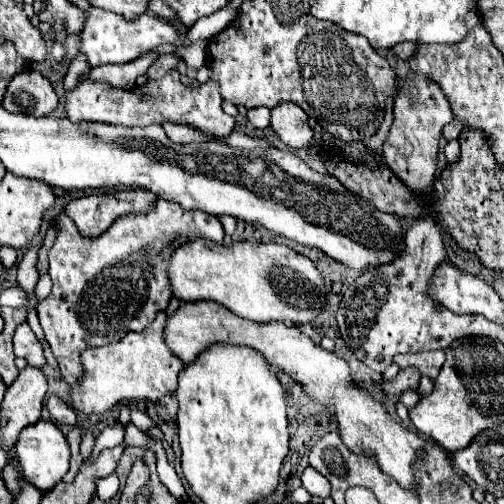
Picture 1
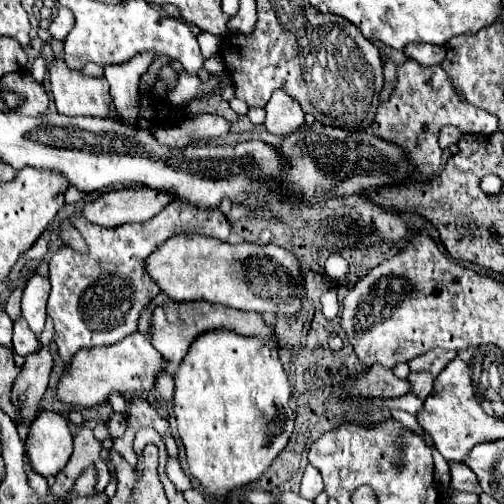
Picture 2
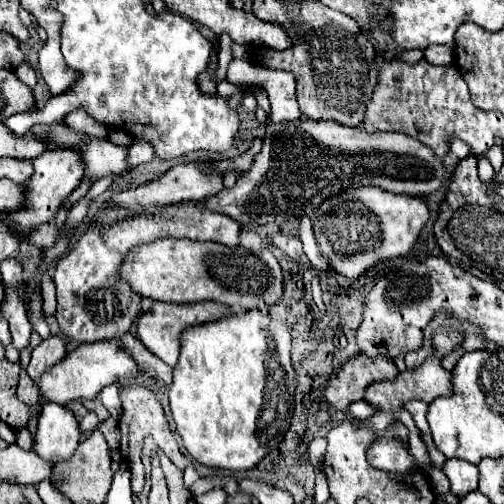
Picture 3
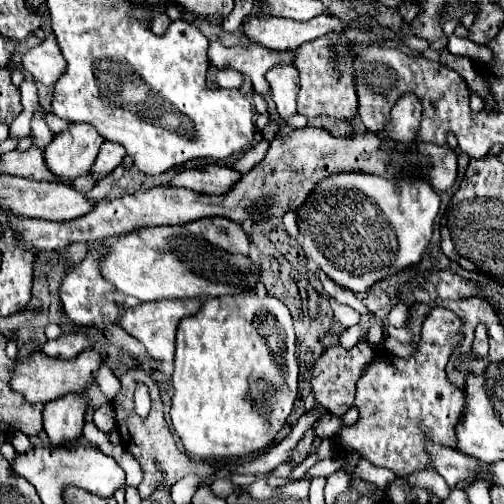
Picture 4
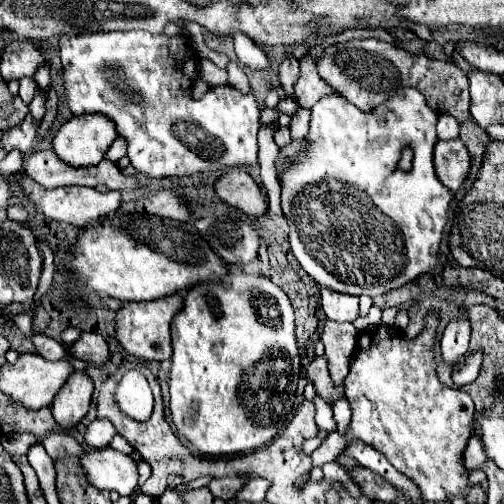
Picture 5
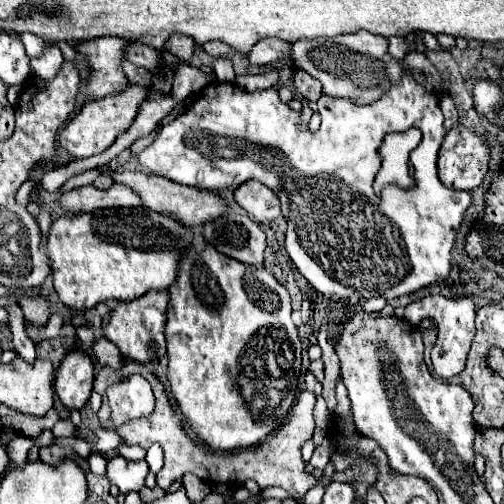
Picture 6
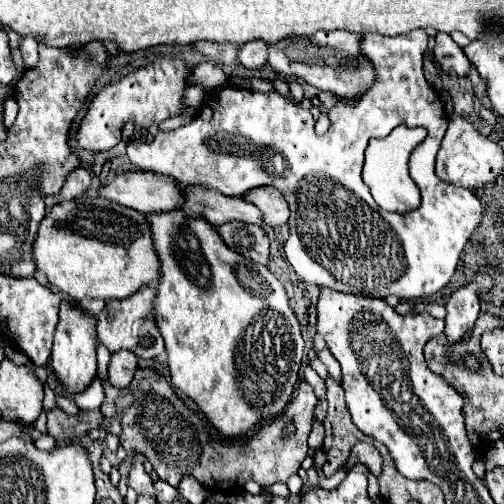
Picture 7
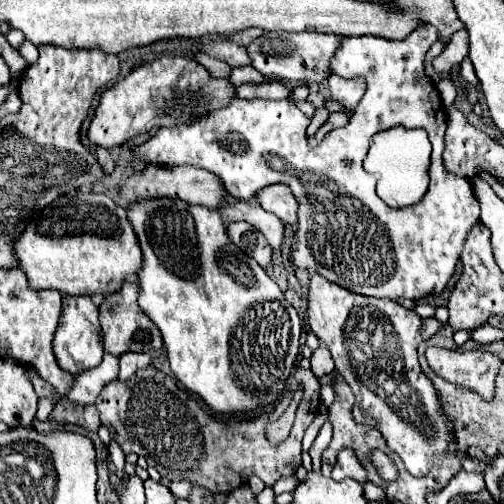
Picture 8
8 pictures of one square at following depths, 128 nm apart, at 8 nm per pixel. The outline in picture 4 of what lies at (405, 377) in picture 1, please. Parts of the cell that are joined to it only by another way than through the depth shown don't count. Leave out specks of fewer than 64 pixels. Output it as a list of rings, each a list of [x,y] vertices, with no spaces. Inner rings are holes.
[[[360,342],[356,344],[354,348],[350,350],[344,350],[342,346],[336,346],[336,348],[328,348],[314,364],[312,368],[312,392],[314,392],[314,398],[324,406],[328,408],[332,414],[336,416],[342,416],[344,412],[348,412],[348,408],[354,404],[354,396],[356,396],[356,382],[358,378],[362,376],[364,368],[376,358],[376,352],[366,344],[366,342]]]

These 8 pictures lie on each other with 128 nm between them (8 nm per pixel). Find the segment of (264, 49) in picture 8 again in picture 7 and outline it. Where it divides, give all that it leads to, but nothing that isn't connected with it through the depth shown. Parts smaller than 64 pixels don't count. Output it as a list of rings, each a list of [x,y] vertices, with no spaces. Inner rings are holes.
[[[334,30],[334,32],[316,32],[312,38],[288,38],[270,46],[268,64],[274,72],[284,76],[296,76],[318,90],[332,92],[346,100],[358,100],[364,96],[376,80],[376,70],[368,56],[360,50],[362,34]]]

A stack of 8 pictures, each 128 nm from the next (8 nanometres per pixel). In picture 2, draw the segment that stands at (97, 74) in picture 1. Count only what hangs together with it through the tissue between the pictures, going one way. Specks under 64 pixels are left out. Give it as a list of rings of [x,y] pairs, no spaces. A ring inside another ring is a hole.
[[[142,52],[124,64],[104,66],[104,76],[110,82],[110,94],[114,98],[114,104],[120,110],[122,120],[128,124],[138,122],[138,80],[148,70],[152,60],[152,52]]]

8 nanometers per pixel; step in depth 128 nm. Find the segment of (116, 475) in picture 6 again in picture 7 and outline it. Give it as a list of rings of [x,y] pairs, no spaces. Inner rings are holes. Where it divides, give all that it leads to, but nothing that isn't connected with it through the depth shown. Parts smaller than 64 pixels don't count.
[[[132,462],[130,466],[130,472],[128,472],[128,486],[134,488],[138,494],[156,494],[154,486],[152,486],[152,478],[150,474],[144,470],[144,464],[142,462]]]

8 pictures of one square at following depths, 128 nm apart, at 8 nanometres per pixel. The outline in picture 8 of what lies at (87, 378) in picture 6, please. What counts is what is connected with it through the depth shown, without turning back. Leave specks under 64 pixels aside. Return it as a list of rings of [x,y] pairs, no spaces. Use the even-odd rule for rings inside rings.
[[[64,296],[62,318],[56,328],[52,348],[54,348],[58,366],[72,376],[78,376],[90,368],[96,368],[102,362],[102,356],[104,356],[102,330],[98,322],[98,308],[92,304],[90,296]]]

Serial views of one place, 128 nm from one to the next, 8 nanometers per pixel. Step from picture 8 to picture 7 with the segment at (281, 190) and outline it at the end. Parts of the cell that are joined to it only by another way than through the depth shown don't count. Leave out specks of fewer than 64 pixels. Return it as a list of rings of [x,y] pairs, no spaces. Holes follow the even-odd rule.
[[[272,186],[252,188],[242,198],[248,200],[250,204],[254,204],[262,212],[264,224],[278,228],[288,222],[288,216],[290,216],[288,202],[284,200],[284,196],[276,188],[272,188]]]

